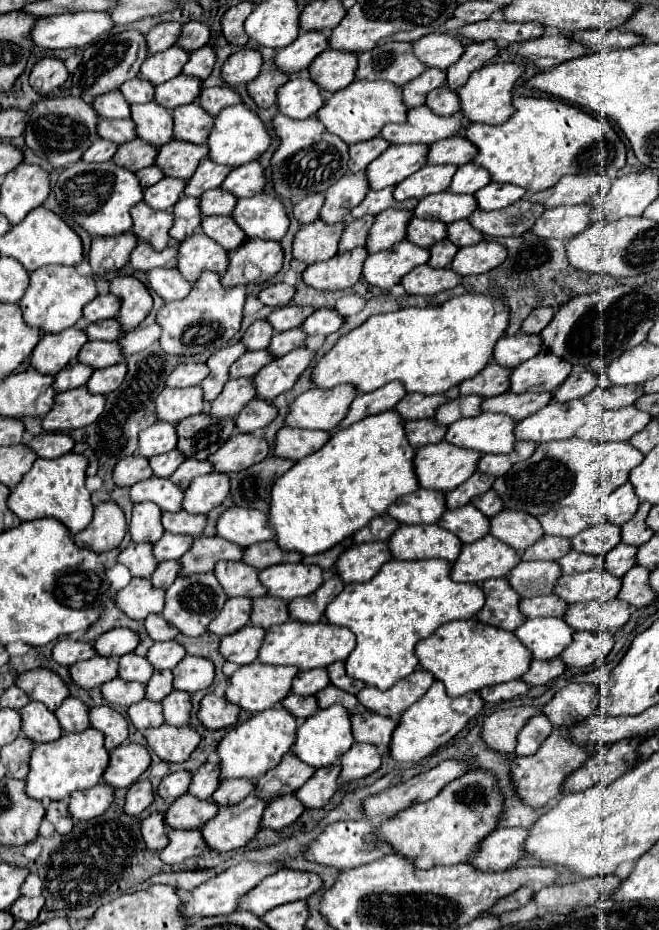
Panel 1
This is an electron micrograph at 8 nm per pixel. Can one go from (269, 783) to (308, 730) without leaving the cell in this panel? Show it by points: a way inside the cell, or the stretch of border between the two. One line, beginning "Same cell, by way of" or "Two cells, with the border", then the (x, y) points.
Two cells, with the border (292, 750), (292, 752), (295, 754), (295, 757), (298, 757), (301, 761), (303, 761), (303, 763), (306, 763), (307, 765), (314, 767), (316, 770)

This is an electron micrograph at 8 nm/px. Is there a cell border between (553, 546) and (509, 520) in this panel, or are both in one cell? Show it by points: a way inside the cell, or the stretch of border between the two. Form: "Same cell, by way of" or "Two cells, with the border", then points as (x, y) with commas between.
Two cells, with the border (519, 555), (523, 554), (529, 547), (531, 547), (531, 545), (534, 545), (540, 538), (543, 538), (544, 535)

